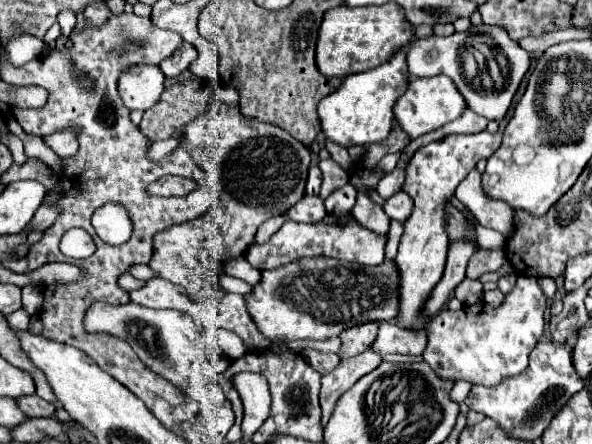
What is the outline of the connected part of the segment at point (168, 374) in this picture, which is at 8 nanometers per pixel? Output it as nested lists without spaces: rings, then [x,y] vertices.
[[[96,302],[92,304],[92,308],[88,308],[84,324],[88,332],[106,332],[126,340],[134,348],[138,358],[144,362],[144,366],[148,366],[148,370],[158,372],[160,378],[178,386],[182,392],[186,392],[188,388],[190,364],[204,350],[202,330],[196,328],[188,314],[182,314],[178,310],[152,310],[142,308],[134,302],[124,306]]]

